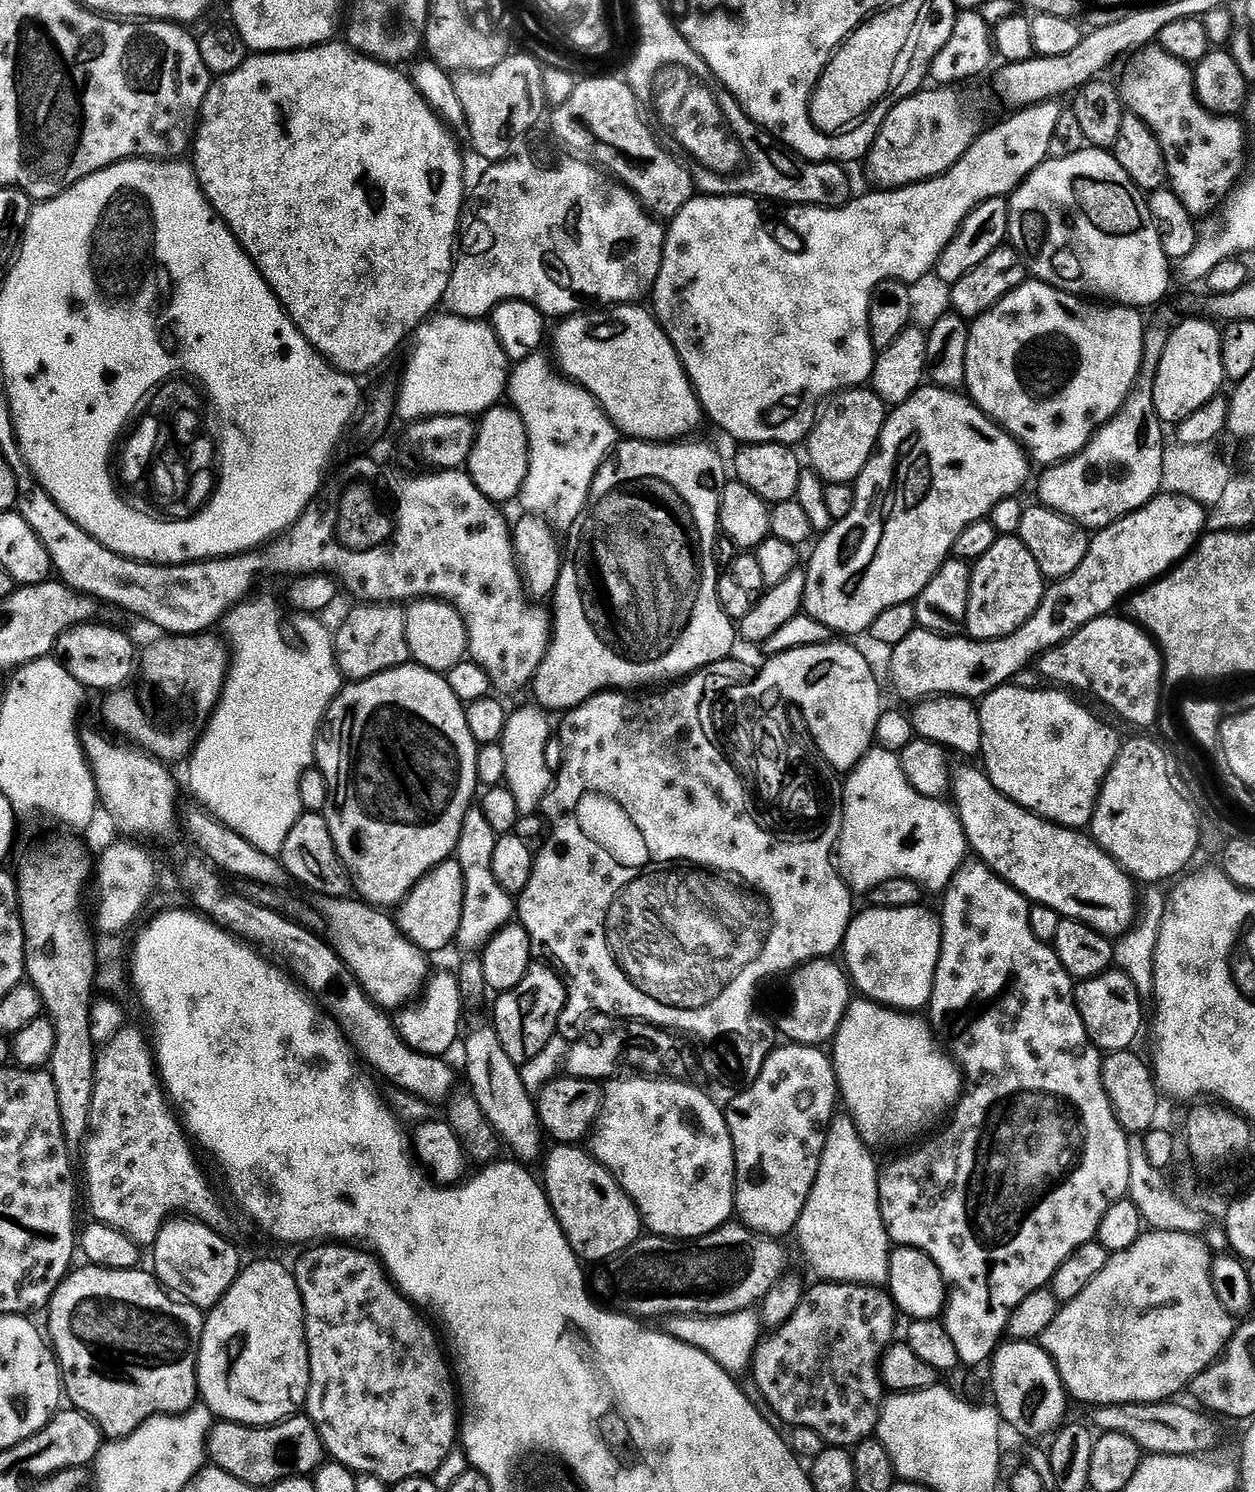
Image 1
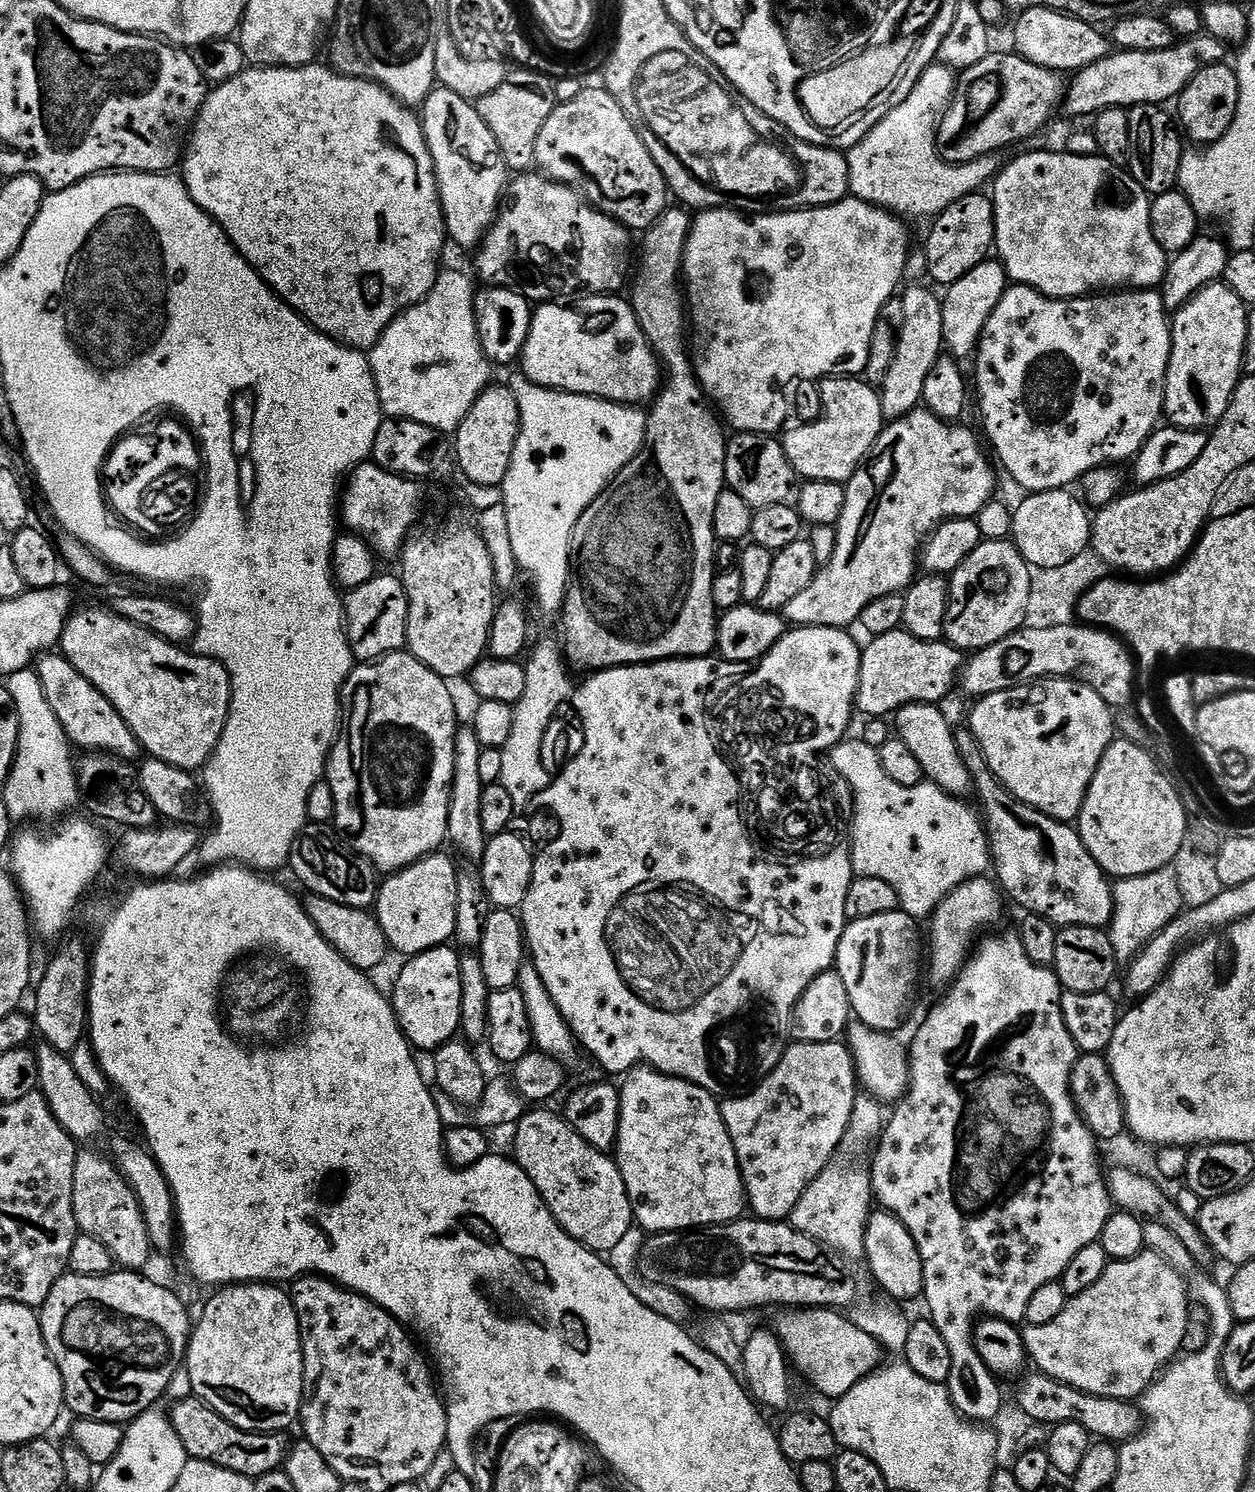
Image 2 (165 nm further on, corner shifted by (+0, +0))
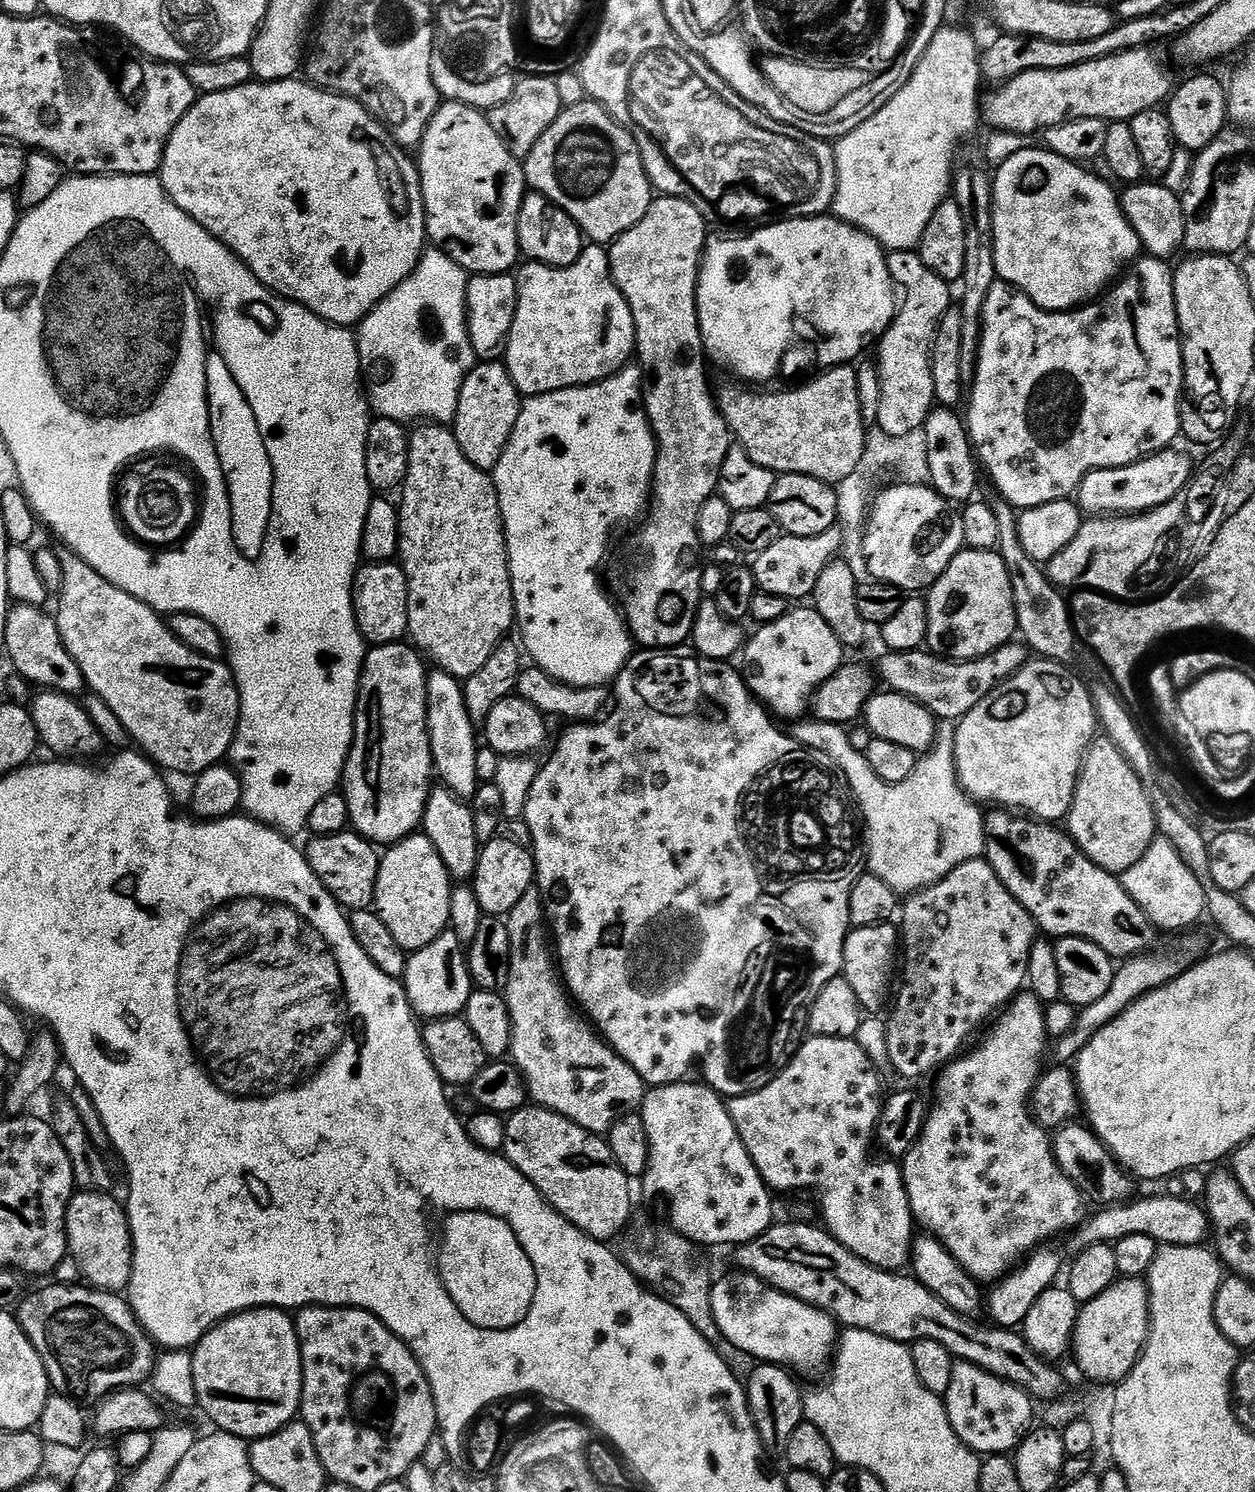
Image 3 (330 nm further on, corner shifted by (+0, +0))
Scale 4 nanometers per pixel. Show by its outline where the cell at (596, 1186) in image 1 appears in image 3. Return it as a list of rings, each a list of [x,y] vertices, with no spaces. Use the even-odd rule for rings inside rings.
[[[525,1106],[506,1120],[506,1142],[502,1153],[538,1189],[558,1215],[565,1216],[578,1230],[601,1242],[612,1242],[629,1227],[632,1216],[632,1188],[629,1176],[621,1170],[608,1148],[607,1139],[567,1120],[548,1108]]]

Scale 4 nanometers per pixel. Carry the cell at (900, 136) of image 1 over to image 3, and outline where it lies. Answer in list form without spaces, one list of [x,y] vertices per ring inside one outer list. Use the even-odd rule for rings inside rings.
[[[1151,47],[1146,48],[1131,48],[1128,52],[1116,52],[1113,56],[1104,56],[1100,60],[1087,60],[1084,64],[1079,64],[1073,68],[1039,68],[1038,70],[1030,70],[1018,74],[1012,80],[1003,81],[999,86],[993,90],[989,96],[985,95],[982,100],[982,120],[989,124],[988,128],[998,132],[1013,132],[1016,135],[1031,137],[1032,132],[1036,134],[1043,133],[1044,129],[1058,126],[1060,123],[1066,123],[1068,120],[1082,119],[1082,118],[1096,118],[1105,120],[1107,122],[1130,122],[1138,114],[1142,114],[1146,110],[1163,105],[1165,101],[1171,97],[1174,91],[1174,83],[1172,84],[1172,72],[1159,60],[1158,57],[1152,53]]]

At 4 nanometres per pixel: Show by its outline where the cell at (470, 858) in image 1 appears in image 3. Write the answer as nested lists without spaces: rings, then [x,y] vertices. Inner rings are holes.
[[[433,671],[428,677],[428,737],[432,751],[432,766],[439,783],[465,802],[471,801],[478,787],[476,736],[478,740],[477,729],[466,710],[461,681],[449,672]]]

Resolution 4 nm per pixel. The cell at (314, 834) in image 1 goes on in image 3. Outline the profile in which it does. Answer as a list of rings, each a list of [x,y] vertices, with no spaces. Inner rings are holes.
[[[345,830],[333,836],[312,836],[303,854],[310,870],[318,874],[322,886],[345,910],[368,910],[376,899],[376,879],[380,869],[380,856],[371,840],[365,840],[355,830]]]

